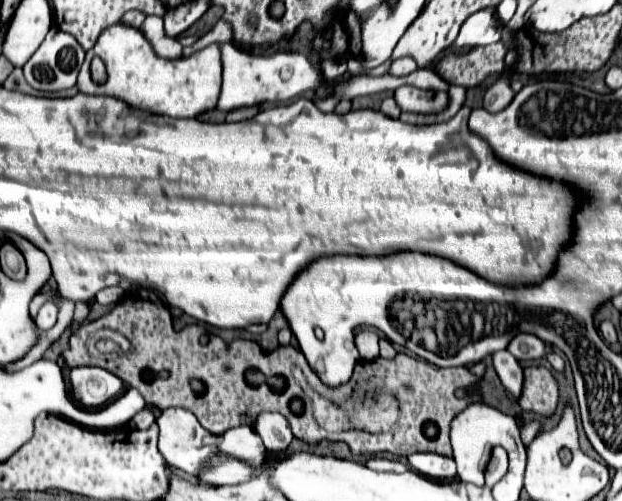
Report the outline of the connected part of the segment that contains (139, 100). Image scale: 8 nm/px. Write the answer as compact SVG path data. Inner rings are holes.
M114 24L104 34L100 34L96 46L86 52L86 60L78 74L78 90L84 94L112 94L130 102L138 110L152 114L166 114L172 118L196 118L198 114L212 110L220 94L220 52L218 44L212 44L204 50L198 50L186 58L164 60L158 58L140 34L140 30ZM98 56L106 64L106 82L96 84L90 78L90 60Z

